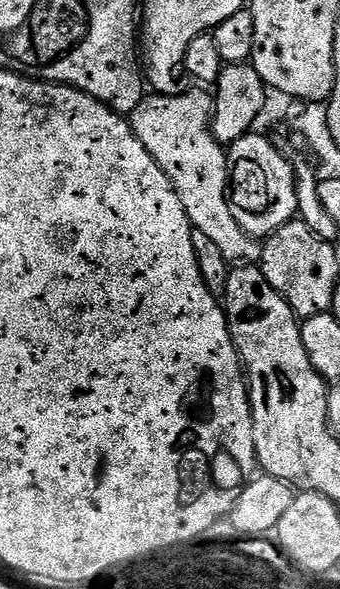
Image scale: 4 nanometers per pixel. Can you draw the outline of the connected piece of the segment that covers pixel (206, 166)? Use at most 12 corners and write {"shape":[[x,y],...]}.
{"shape":[[213,95],[145,96],[130,115],[192,229],[229,264],[263,241],[230,212]]}

